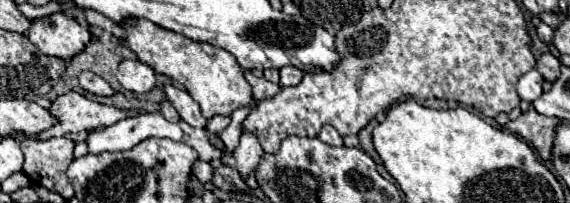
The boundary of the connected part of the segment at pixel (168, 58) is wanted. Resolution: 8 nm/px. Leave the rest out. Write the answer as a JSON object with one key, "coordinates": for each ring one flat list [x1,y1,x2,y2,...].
{"coordinates":[[130,17,128,21,122,21,118,25,126,31,126,35,118,39,118,43,136,53,136,57,142,63,150,65,156,73,168,75,170,79,182,83,190,97,200,105,200,111,206,119,214,115,232,115,234,109,250,105,250,85,242,75,242,67,228,51,208,43,196,43,184,35,172,33,144,19]]}

